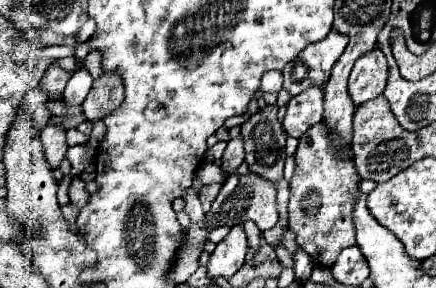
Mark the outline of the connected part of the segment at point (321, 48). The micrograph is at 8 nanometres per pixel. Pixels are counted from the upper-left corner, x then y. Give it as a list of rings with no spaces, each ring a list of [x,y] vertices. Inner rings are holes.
[[[330,32],[324,40],[310,44],[284,70],[284,88],[296,96],[310,86],[324,86],[330,78],[332,66],[348,46],[348,36]]]

